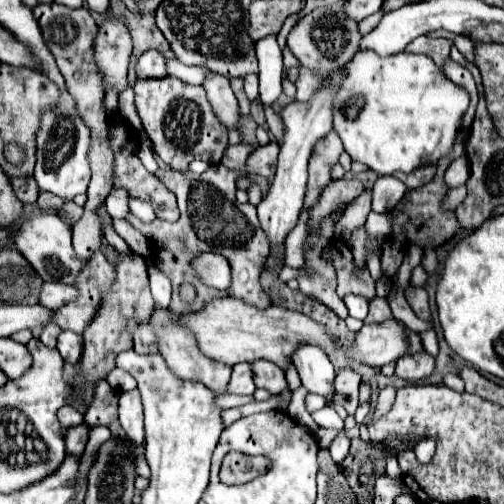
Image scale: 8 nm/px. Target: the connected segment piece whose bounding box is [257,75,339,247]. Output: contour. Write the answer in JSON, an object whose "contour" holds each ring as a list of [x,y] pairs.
{"contour":[[[335,75],[331,81],[327,81],[315,95],[313,101],[309,103],[299,103],[293,101],[285,107],[281,107],[281,119],[285,123],[285,137],[283,137],[283,145],[281,145],[281,153],[279,153],[279,163],[277,163],[277,173],[273,179],[273,187],[269,191],[269,195],[257,205],[257,213],[259,213],[259,221],[263,231],[267,233],[271,245],[281,245],[285,241],[285,237],[289,235],[289,231],[295,227],[301,207],[303,207],[303,195],[305,195],[305,185],[307,185],[307,161],[311,157],[313,145],[325,137],[331,131],[331,123],[333,123],[333,93],[337,91],[337,83]]]}

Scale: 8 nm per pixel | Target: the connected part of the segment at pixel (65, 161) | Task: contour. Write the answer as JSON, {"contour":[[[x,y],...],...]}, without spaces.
{"contour":[[[61,91],[57,107],[43,113],[41,129],[37,133],[35,181],[41,187],[41,191],[49,191],[65,201],[73,201],[75,195],[85,193],[91,179],[87,149],[89,149],[89,129],[83,125],[81,117],[77,115],[73,97],[67,91]]]}

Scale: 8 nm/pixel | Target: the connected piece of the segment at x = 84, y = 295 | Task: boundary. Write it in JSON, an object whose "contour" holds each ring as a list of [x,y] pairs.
{"contour":[[[95,251],[89,269],[85,269],[79,275],[79,281],[75,283],[75,287],[81,293],[79,299],[57,309],[53,323],[57,323],[61,329],[83,333],[89,321],[93,321],[101,305],[101,297],[107,289],[111,289],[113,281],[115,281],[113,265],[103,257],[101,251]]]}

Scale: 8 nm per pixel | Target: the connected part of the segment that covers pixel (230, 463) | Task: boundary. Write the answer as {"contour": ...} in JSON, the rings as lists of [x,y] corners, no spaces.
{"contour":[[[227,453],[219,471],[221,483],[241,485],[247,483],[271,469],[271,461],[267,457],[249,457],[243,453]]]}

